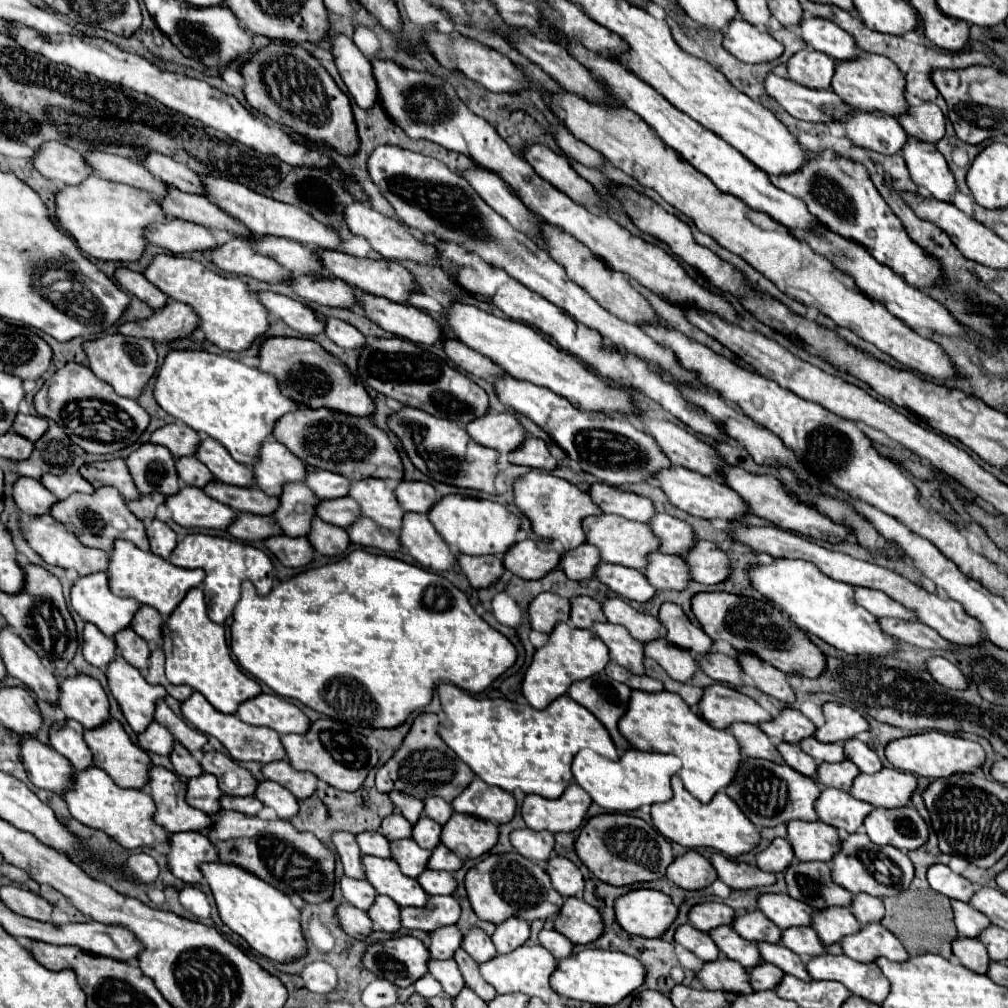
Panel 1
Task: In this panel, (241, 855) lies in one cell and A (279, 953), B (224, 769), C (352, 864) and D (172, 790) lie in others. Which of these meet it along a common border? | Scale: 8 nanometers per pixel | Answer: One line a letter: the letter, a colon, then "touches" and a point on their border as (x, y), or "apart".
A: touches (256, 876)
B: apart
C: touches (334, 851)
D: touches (211, 824)

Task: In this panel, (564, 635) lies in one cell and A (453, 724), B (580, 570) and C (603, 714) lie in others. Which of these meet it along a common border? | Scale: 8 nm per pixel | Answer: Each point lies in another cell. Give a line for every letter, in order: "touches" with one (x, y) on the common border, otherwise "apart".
A: touches (547, 706)
B: apart
C: touches (583, 679)

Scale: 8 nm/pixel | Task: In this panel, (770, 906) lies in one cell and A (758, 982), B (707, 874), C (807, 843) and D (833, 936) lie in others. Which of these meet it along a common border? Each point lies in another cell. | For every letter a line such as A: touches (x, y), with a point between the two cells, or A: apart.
A: apart
B: apart
C: apart
D: touches (812, 917)

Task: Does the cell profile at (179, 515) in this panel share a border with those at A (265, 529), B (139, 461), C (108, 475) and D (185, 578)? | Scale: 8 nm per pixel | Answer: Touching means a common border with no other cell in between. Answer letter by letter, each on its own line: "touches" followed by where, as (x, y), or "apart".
A: touches (233, 520)
B: touches (174, 493)
C: apart
D: apart

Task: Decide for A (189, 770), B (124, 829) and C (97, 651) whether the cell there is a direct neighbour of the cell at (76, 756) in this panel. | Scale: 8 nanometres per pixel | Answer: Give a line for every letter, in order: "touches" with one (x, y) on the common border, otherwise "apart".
A: apart
B: touches (85, 768)
C: apart

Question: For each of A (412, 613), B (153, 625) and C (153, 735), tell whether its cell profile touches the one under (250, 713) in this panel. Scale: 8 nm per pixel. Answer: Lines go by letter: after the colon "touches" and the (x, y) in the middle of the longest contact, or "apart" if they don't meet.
A: touches (288, 699)
B: apart
C: apart

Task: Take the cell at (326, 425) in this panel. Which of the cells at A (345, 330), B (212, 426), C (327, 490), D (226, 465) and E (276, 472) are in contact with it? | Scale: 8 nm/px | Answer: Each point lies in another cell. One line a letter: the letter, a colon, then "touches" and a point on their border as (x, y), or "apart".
A: apart
B: touches (280, 418)
C: touches (332, 472)
D: apart
E: touches (291, 452)

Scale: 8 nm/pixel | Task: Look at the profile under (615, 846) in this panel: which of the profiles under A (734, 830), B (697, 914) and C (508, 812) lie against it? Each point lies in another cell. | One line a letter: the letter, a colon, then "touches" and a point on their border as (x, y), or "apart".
A: touches (661, 834)
B: apart
C: apart

